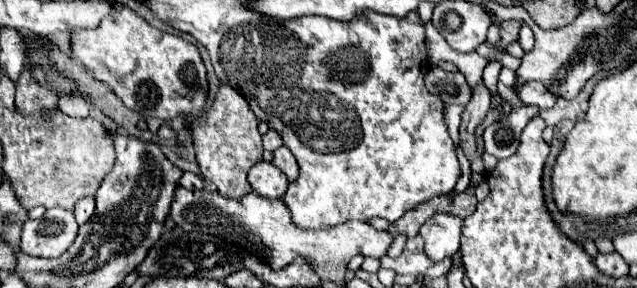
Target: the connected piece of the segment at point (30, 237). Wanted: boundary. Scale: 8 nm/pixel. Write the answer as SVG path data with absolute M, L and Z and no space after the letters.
M47 209L43 217L29 219L23 225L21 249L27 255L55 259L61 257L69 245L75 241L79 225L73 211L67 209Z

